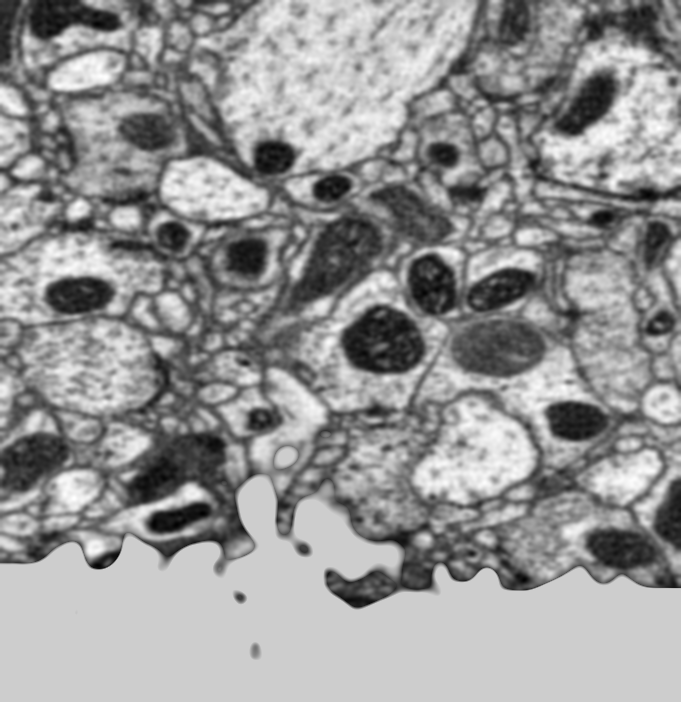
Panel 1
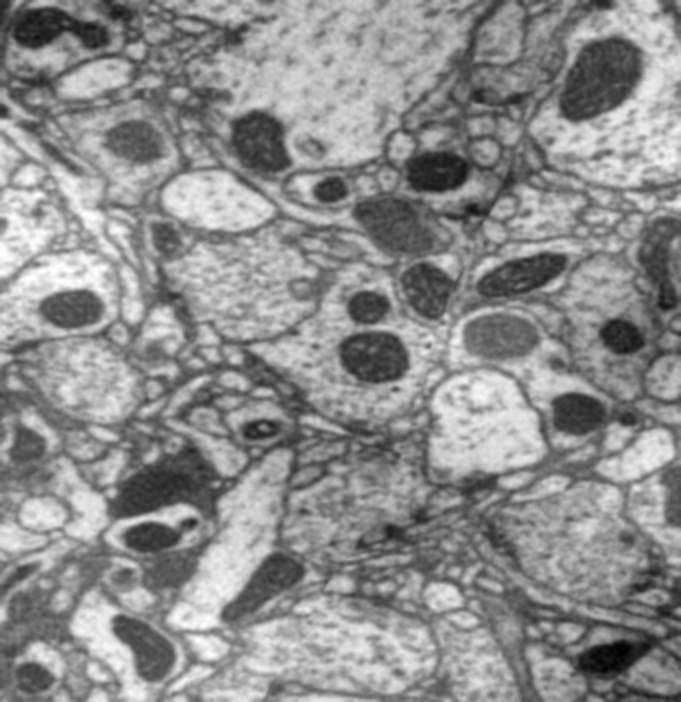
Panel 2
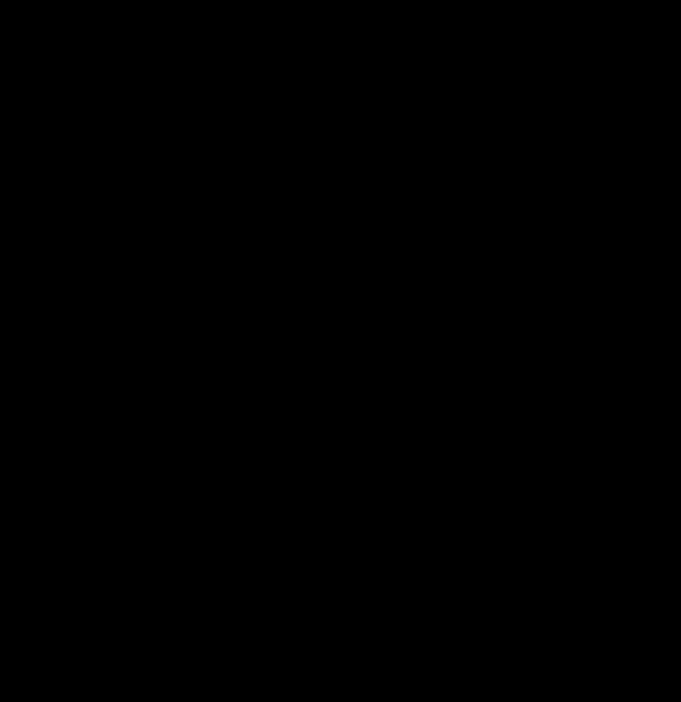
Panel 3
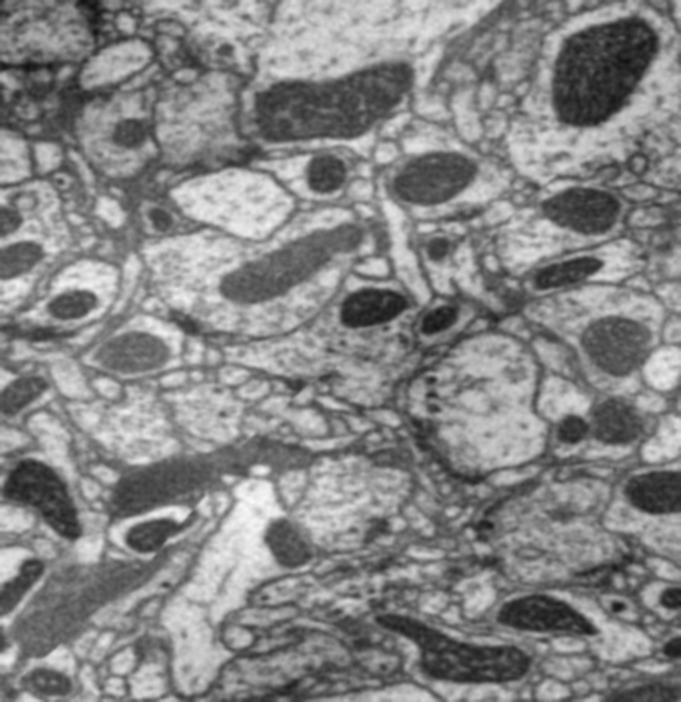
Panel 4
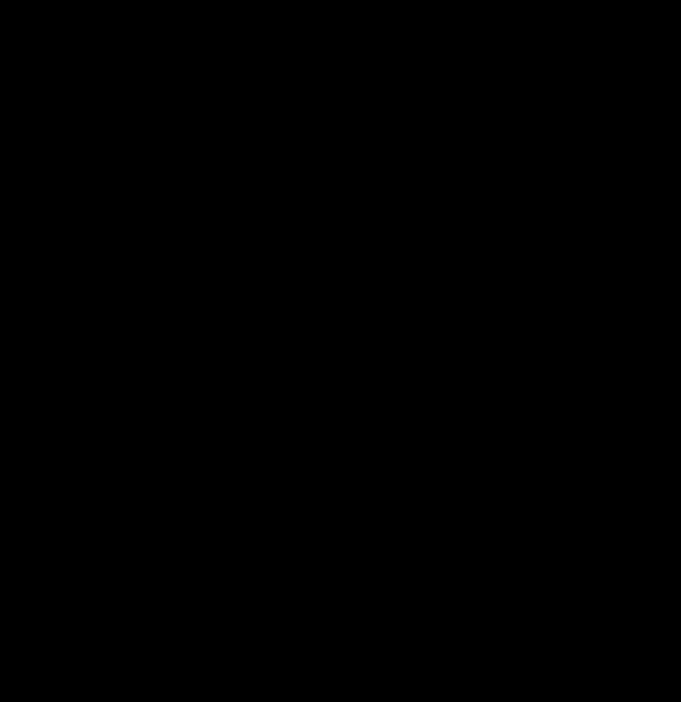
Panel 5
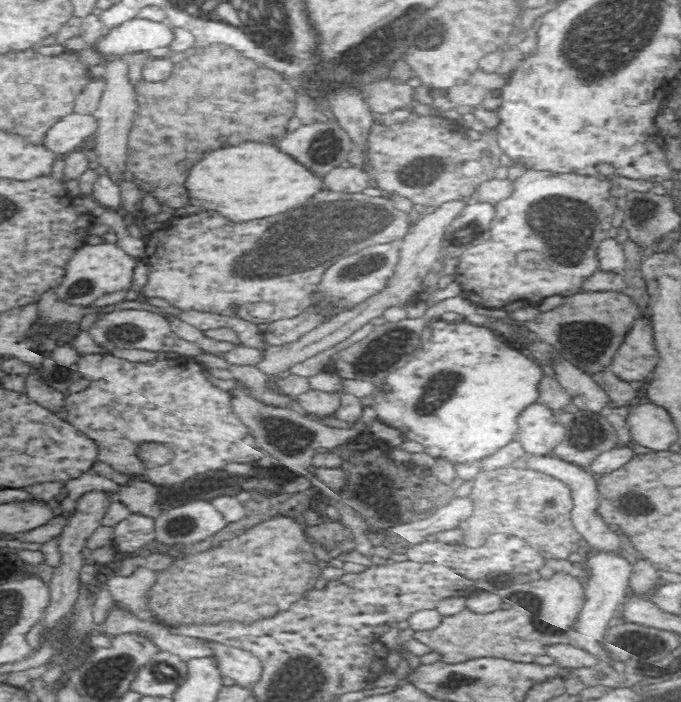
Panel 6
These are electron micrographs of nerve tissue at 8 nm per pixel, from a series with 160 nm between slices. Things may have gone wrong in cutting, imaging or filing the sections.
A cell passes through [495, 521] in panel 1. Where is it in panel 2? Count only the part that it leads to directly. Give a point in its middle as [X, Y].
[554, 484]

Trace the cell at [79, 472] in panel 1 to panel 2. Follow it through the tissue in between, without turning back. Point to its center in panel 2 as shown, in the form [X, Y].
[43, 514]

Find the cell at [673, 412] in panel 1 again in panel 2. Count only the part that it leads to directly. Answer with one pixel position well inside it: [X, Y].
[667, 377]

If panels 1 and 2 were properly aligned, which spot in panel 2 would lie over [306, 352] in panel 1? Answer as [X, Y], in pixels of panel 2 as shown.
[301, 364]

